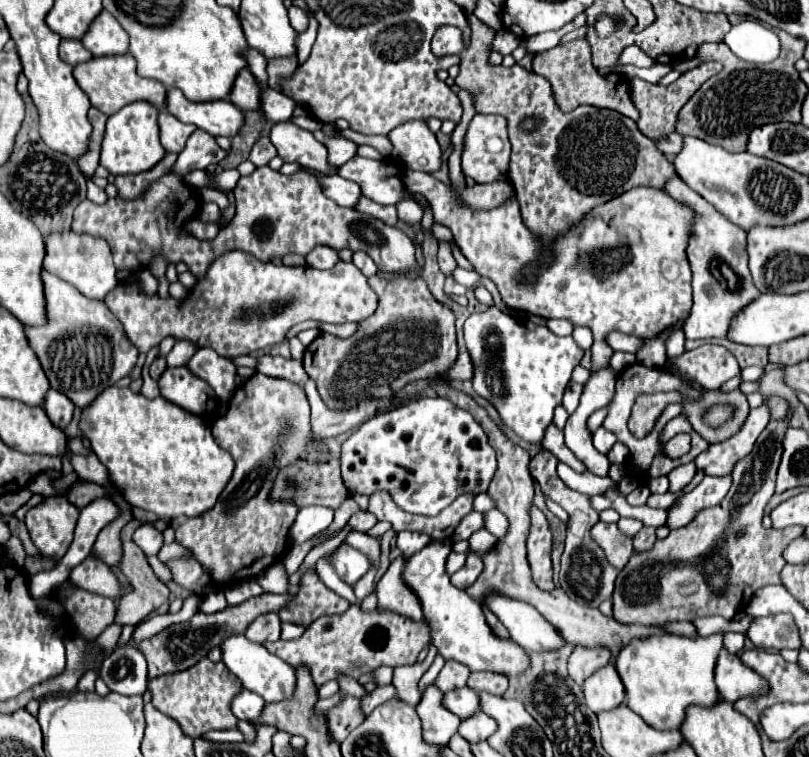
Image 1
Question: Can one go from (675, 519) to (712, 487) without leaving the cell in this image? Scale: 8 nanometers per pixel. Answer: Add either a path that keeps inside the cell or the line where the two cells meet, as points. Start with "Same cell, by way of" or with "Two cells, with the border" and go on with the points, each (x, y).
Same cell, by way of (698, 491)

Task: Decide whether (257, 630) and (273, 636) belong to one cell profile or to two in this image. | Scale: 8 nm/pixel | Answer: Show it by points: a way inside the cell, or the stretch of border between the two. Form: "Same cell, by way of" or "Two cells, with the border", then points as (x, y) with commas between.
Same cell, by way of (274, 631)

